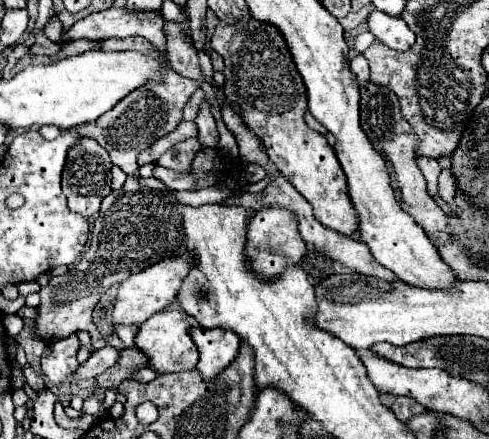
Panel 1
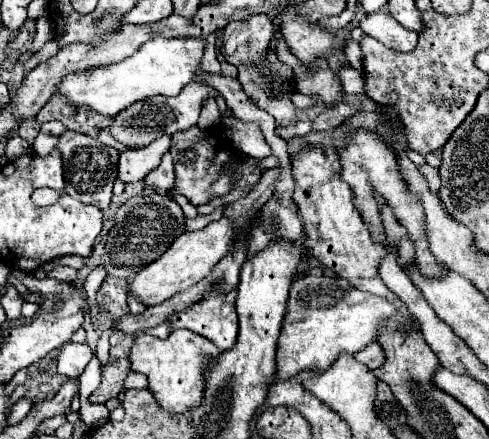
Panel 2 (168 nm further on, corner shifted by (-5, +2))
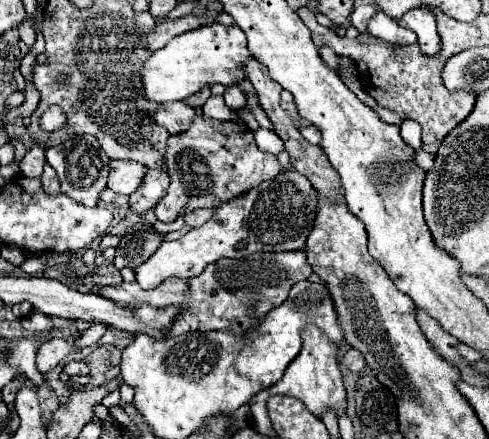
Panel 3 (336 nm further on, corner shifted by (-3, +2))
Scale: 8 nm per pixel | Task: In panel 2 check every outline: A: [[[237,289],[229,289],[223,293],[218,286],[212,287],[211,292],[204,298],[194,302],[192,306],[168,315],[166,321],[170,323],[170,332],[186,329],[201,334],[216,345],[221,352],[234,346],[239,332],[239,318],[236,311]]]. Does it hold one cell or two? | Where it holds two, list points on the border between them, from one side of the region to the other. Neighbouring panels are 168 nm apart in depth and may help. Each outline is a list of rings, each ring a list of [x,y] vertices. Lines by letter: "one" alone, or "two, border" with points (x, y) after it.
A: one

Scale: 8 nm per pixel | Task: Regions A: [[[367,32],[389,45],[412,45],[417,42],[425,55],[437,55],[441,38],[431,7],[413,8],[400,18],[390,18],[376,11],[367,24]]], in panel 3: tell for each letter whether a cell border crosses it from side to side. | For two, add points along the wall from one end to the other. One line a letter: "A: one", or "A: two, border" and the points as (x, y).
A: two, border (396, 19), (400, 25), (413, 31), (417, 41)

